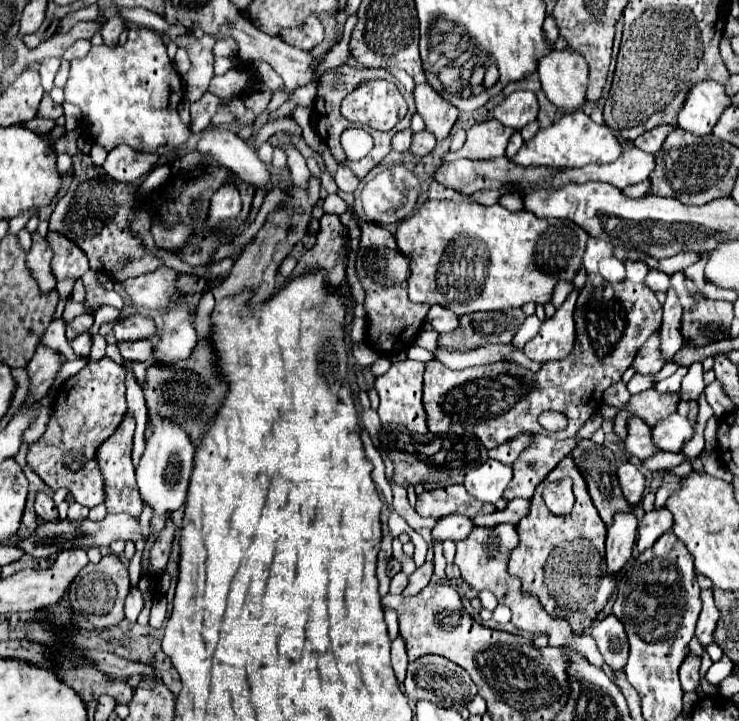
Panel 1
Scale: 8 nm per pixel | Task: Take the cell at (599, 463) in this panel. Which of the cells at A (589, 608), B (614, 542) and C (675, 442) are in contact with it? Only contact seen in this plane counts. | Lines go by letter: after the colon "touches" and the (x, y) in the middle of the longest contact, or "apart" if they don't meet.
A: touches (588, 491)
B: touches (615, 513)
C: apart

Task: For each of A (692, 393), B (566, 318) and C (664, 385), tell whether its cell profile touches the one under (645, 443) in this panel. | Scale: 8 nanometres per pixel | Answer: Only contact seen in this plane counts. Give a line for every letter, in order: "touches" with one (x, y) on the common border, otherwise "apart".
A: apart
B: apart
C: apart

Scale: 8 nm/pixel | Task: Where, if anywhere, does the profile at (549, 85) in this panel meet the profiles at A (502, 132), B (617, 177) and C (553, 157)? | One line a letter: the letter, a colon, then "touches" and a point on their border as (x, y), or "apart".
A: apart
B: apart
C: touches (572, 111)

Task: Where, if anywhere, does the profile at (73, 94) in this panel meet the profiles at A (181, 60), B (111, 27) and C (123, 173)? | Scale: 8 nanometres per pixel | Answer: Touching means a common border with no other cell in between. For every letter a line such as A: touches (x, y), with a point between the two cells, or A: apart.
A: touches (175, 69)
B: touches (109, 45)
C: touches (134, 149)

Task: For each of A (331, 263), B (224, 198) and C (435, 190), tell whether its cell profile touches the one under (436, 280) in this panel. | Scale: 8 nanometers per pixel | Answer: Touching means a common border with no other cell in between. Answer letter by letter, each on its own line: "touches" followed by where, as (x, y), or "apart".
A: apart
B: apart
C: touches (442, 198)

